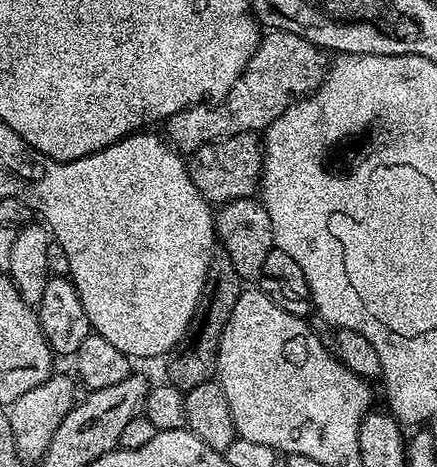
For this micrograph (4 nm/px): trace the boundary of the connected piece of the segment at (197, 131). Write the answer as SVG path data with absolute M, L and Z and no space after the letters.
M271 30L260 39L253 58L224 99L210 106L186 108L167 117L166 139L180 154L196 152L201 146L242 132L265 130L290 104L312 93L325 79L324 53L292 32Z

